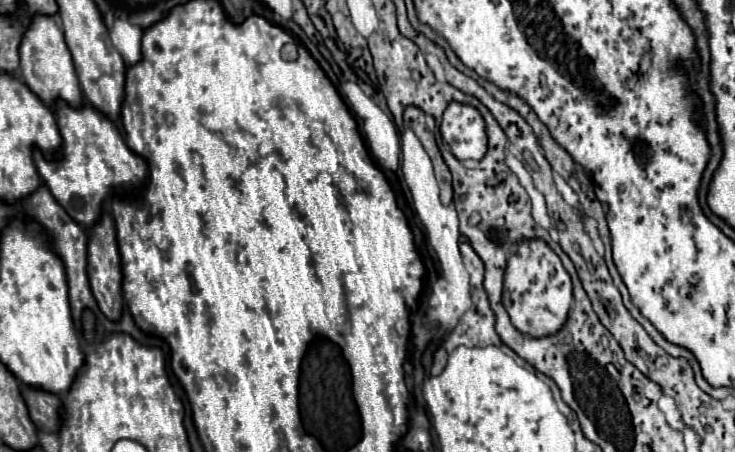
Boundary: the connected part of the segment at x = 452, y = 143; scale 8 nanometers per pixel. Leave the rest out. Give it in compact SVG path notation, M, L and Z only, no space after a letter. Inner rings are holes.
M450 103L440 123L442 139L448 143L456 159L480 161L488 149L486 125L482 115L468 105Z

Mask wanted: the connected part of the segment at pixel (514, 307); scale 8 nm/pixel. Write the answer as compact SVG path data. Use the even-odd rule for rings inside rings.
M542 239L522 241L516 253L510 255L504 275L502 305L508 311L512 325L536 339L558 333L562 323L566 323L572 305L572 281L562 267L560 257Z

